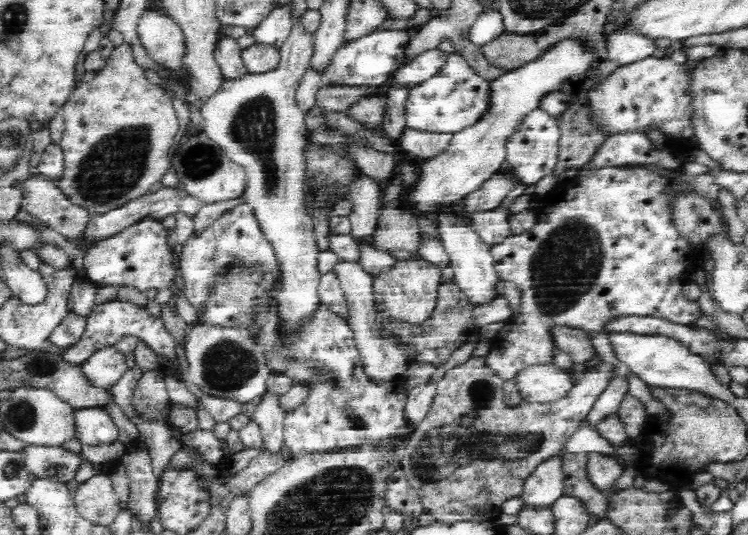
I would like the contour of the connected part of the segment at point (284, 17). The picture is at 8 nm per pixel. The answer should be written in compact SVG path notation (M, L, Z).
M284 6L272 10L270 15L254 28L253 38L258 45L274 46L280 50L282 44L288 40L293 28L291 10Z

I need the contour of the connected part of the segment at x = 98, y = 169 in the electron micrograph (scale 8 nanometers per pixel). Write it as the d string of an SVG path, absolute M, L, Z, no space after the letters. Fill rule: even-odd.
M123 42L108 58L102 72L90 82L81 81L61 110L64 131L59 142L64 152L64 172L57 187L74 203L88 211L89 218L126 204L150 190L170 166L170 150L178 132L178 118L168 92L151 84L133 58L132 46Z

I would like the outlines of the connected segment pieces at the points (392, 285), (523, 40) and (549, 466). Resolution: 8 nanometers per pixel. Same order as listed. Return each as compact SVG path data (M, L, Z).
M420 257L417 260L396 260L390 270L370 274L374 311L379 318L411 325L422 324L434 312L441 282L441 268Z
M504 32L498 39L479 47L479 50L492 66L513 71L542 56L543 51L536 44L537 37L537 34Z
M556 455L538 465L534 472L526 477L521 500L525 506L537 510L551 509L554 502L563 496L563 490L562 459Z

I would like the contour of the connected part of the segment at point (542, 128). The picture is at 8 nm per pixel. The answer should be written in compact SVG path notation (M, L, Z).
M540 107L531 110L520 120L516 132L508 136L505 161L513 166L513 171L521 184L536 184L544 175L553 175L558 161L559 138L560 129L556 117L550 116Z

